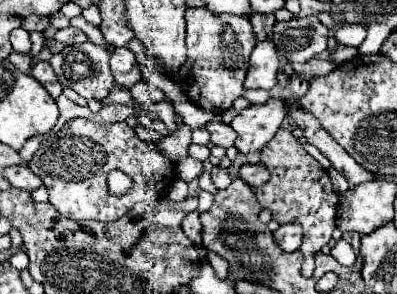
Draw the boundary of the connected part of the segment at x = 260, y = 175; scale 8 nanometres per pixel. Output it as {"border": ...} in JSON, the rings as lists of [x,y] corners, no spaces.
{"border":[[[243,165],[241,169],[239,169],[239,177],[243,179],[243,181],[249,181],[249,185],[253,187],[253,189],[257,189],[259,185],[263,185],[263,183],[267,183],[269,181],[269,177],[271,177],[271,173],[269,173],[269,169],[265,167],[265,165]]]}

